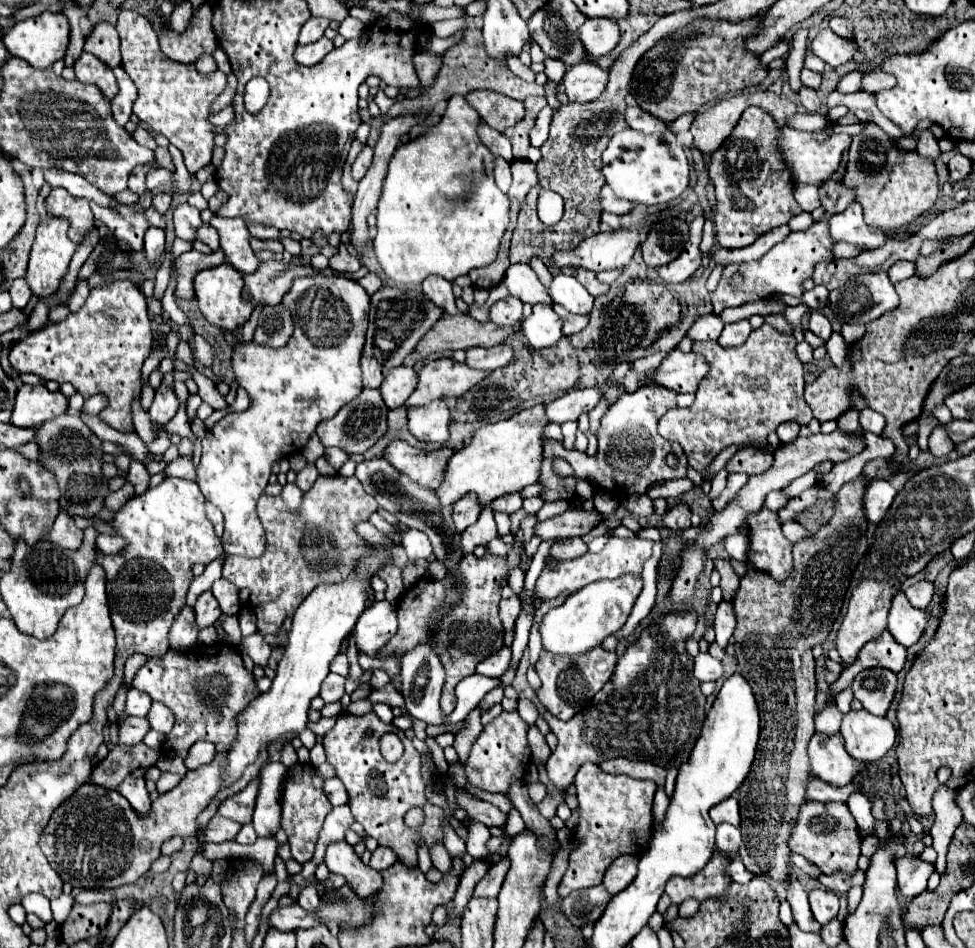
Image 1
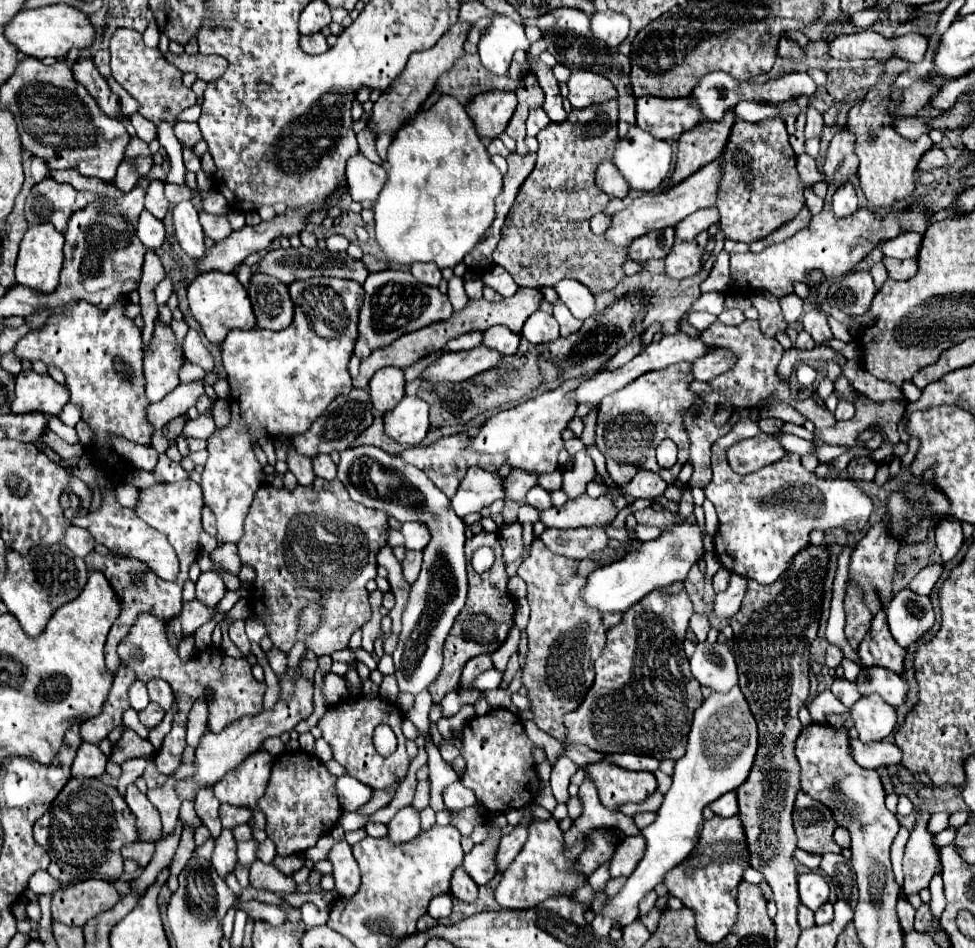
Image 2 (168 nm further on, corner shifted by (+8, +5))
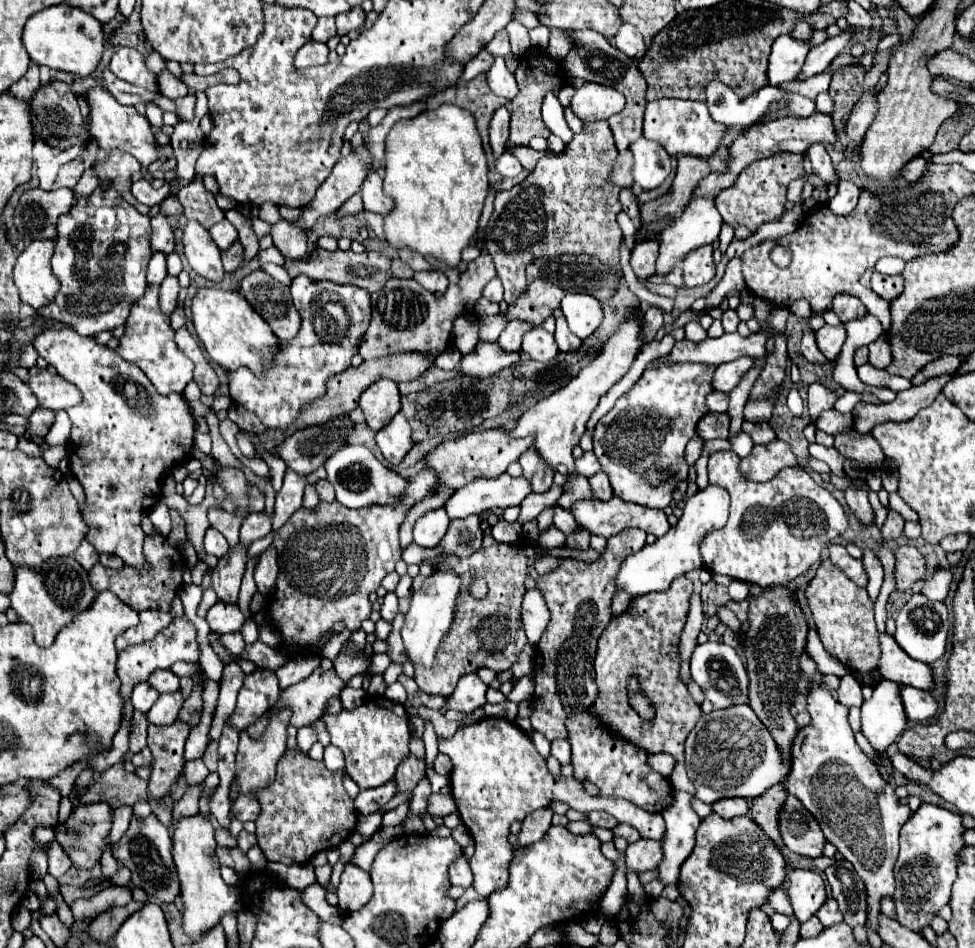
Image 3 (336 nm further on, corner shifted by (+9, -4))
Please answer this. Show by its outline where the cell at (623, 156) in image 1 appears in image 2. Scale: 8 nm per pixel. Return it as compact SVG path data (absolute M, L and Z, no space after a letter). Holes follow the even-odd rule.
M632 127L628 135L620 139L616 153L614 153L616 167L620 167L620 173L624 175L628 185L636 191L654 191L668 175L670 161L672 161L672 147L666 141L660 141L652 137L650 133L642 131L640 127Z

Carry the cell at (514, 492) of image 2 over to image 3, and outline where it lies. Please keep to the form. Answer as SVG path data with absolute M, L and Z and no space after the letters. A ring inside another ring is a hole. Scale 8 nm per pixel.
M529 448L521 458L519 458L519 464L521 464L521 468L523 468L523 478L527 478L529 482L531 482L531 488L533 488L533 492L547 492L549 488L551 488L551 484L553 484L553 470L551 468L547 468L541 460L539 460L539 456L537 456L537 452L533 450L533 448Z

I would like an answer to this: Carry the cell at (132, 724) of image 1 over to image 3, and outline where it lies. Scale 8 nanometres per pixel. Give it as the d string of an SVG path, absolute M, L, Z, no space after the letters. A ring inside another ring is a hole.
M181 692L159 696L159 700L157 700L157 702L153 704L153 708L147 712L149 724L169 726L171 722L177 720L177 714L179 714L179 710L181 710L181 704L183 704Z

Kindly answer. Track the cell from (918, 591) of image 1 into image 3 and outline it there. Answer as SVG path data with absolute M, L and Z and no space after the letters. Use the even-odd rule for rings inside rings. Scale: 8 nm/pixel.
M935 570L931 578L923 582L921 592L931 600L945 600L951 584L951 572L949 570Z

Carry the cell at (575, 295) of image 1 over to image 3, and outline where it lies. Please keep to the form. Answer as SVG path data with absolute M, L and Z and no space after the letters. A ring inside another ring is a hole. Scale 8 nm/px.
M571 292L561 300L561 310L567 318L567 324L575 336L581 340L597 330L603 320L599 300L583 292Z

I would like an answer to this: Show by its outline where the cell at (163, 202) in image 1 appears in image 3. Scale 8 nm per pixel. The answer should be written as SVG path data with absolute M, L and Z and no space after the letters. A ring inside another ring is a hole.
M199 175L195 176L191 184L181 188L175 198L183 204L183 214L187 216L187 220L197 220L205 228L211 228L225 218L223 210L219 210L215 202L215 194L211 194L203 186L202 177Z

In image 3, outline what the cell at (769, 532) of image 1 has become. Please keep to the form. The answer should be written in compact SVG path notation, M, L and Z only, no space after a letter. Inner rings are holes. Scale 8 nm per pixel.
M731 450L715 452L709 456L709 484L727 488L731 496L731 512L729 520L721 530L715 530L705 536L701 542L701 556L705 566L715 574L733 576L737 580L757 584L761 588L769 588L775 584L787 584L797 576L805 574L811 564L819 560L821 548L833 538L841 536L849 530L849 518L843 506L835 500L835 496L819 486L803 468L793 466L781 470L769 482L751 482L739 476L739 456Z

